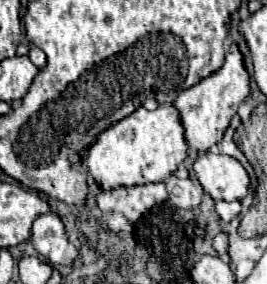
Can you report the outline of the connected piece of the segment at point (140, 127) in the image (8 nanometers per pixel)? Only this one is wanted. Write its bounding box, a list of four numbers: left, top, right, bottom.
[82,106,188,188]

